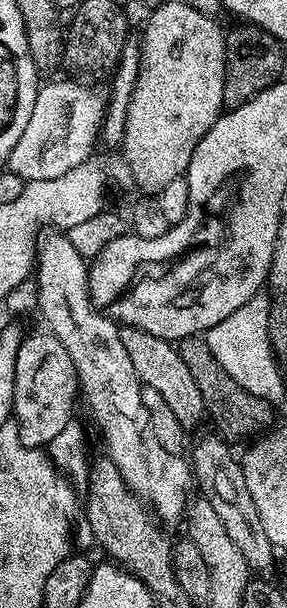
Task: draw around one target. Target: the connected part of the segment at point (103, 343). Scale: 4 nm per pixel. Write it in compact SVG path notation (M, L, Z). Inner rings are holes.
M44 234L38 244L33 270L35 295L38 299L37 311L43 314L43 319L47 322L46 330L55 335L57 341L61 341L61 345L65 345L73 361L75 372L79 374L79 390L82 398L87 398L87 407L91 410L96 425L103 430L103 443L107 446L106 458L111 459L113 465L117 465L129 489L146 502L156 520L164 524L175 523L178 519L180 522L184 518L189 502L187 490L193 487L191 464L183 455L169 453L169 449L162 447L161 441L153 437L153 429L149 425L149 413L145 409L145 401L141 401L139 378L119 336L120 324L116 323L110 314L104 313L91 302L91 290L87 280L88 270L88 260L70 244L66 234Z

